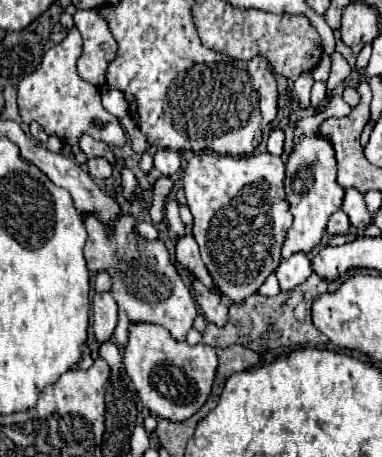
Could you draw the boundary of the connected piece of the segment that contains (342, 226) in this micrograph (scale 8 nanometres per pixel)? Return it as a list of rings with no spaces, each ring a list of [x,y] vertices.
[[[335,211],[327,221],[327,233],[329,235],[345,235],[349,231],[349,219],[343,211]]]

